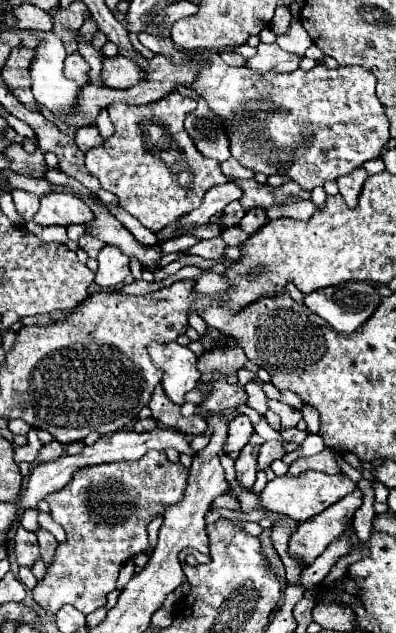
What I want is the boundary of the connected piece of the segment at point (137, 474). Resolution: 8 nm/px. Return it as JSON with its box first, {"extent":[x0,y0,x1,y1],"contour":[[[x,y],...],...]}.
{"extent":[33,451,189,615],"contour":[[[149,451],[137,461],[89,467],[77,475],[83,481],[79,489],[69,485],[47,495],[51,517],[65,529],[67,541],[59,544],[45,577],[37,581],[33,599],[49,613],[57,613],[67,603],[85,615],[103,607],[105,595],[115,589],[121,565],[149,549],[147,525],[183,499],[187,475],[189,469],[171,463],[165,451]]]}

